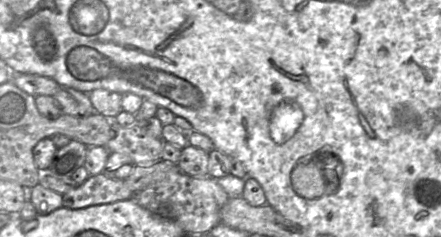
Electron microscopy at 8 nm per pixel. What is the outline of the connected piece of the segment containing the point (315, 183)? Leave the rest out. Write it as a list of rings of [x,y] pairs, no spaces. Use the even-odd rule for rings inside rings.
[[[304,161],[294,167],[291,183],[294,191],[306,199],[319,199],[325,191],[320,162]]]

